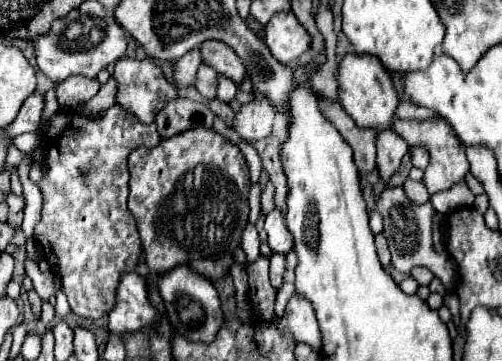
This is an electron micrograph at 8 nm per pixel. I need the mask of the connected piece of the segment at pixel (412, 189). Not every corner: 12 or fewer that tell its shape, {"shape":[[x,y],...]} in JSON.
{"shape":[[411,178],[403,184],[405,196],[411,202],[429,202],[429,192],[423,182]]}

